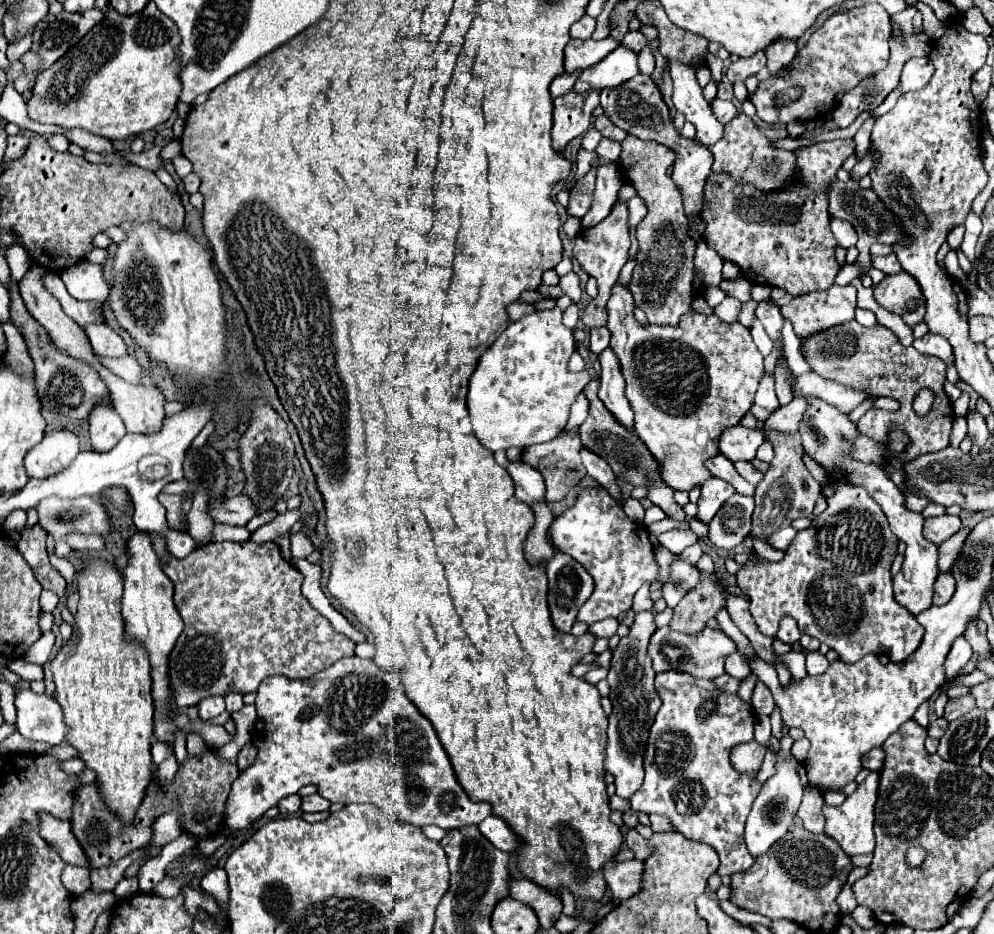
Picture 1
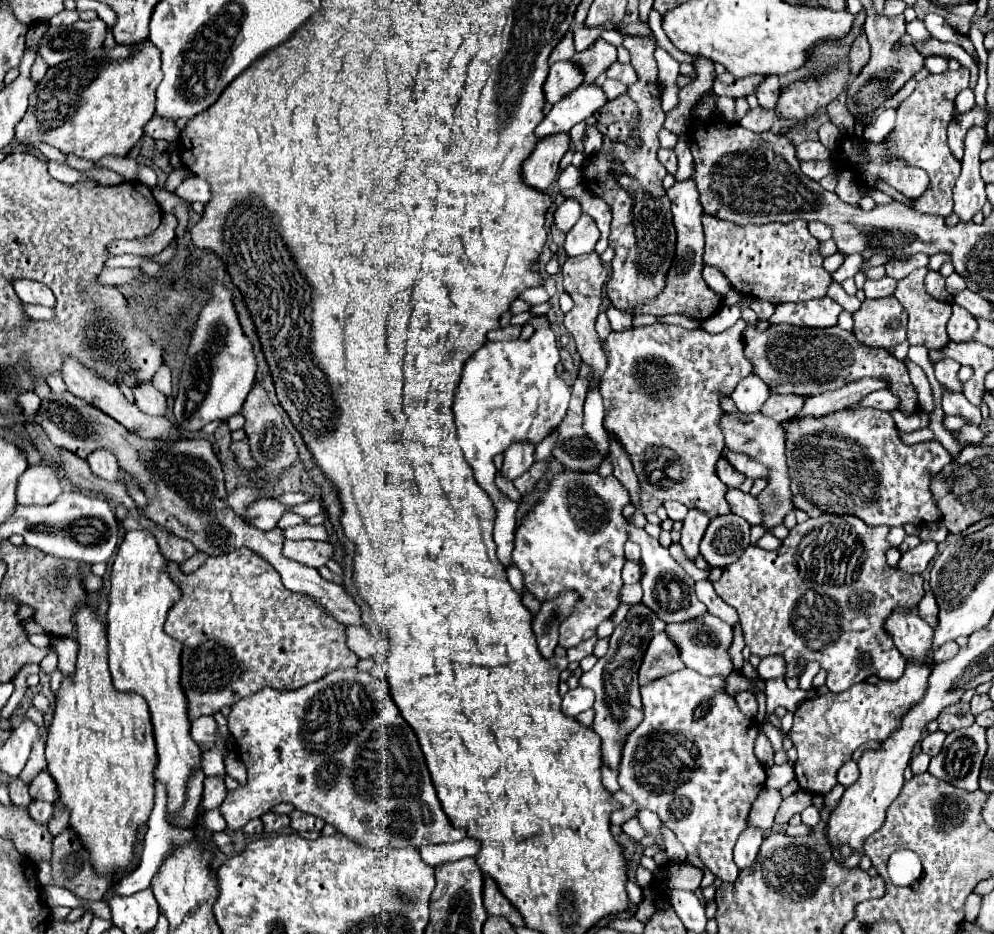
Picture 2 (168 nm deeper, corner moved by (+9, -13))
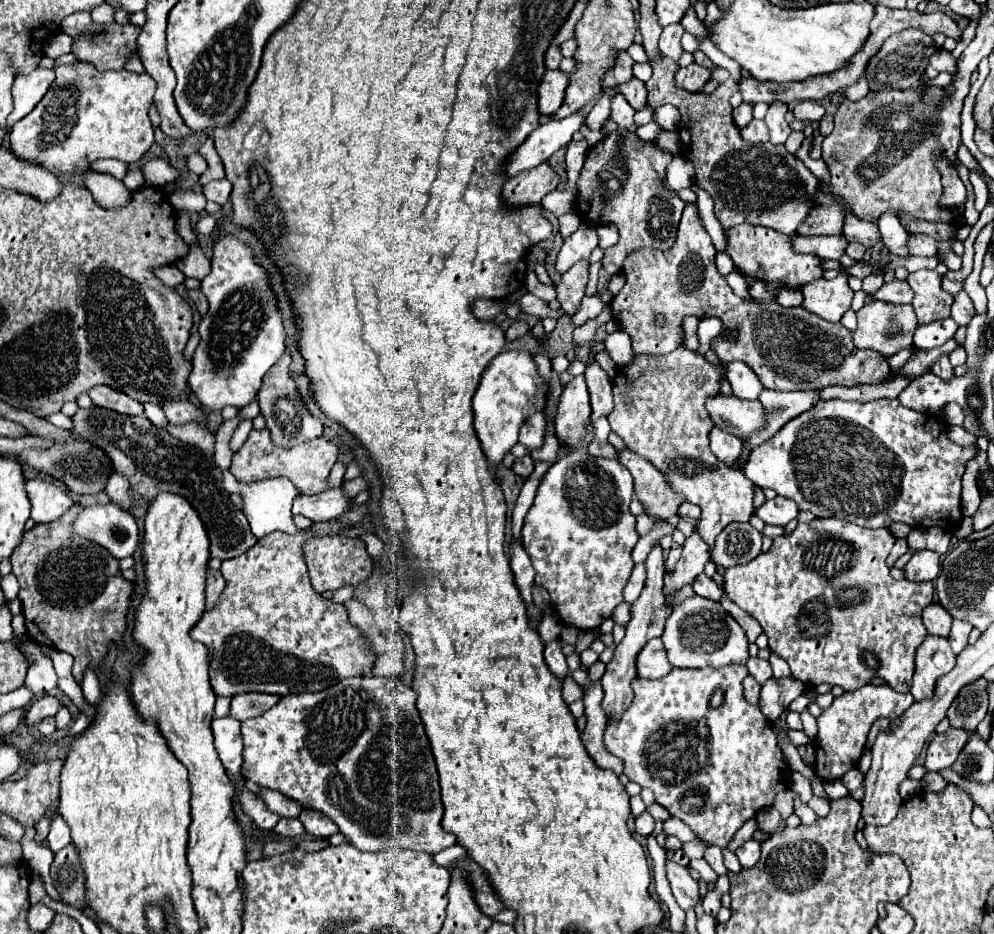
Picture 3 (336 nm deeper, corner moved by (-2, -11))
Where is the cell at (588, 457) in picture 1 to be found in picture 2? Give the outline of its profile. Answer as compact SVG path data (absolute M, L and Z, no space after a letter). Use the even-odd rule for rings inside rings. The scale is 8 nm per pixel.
M628 524L628 538L636 542L642 548L642 564L646 568L646 574L642 576L640 584L644 590L642 602L666 624L668 622L684 622L692 620L706 612L706 606L696 598L694 592L694 580L684 572L684 568L670 556L668 548L662 548L660 542L646 534L646 530L640 530L632 524Z

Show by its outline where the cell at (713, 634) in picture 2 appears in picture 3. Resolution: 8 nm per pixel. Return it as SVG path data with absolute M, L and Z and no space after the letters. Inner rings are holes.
M701 596L689 598L689 602L683 602L671 612L661 640L665 642L669 662L677 668L723 668L727 664L745 664L749 660L745 630L741 630L719 602Z

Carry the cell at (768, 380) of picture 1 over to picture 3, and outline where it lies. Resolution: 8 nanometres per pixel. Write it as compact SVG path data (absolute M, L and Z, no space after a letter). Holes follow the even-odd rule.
M729 362L727 368L729 368L727 380L733 388L733 394L741 400L759 400L763 384L755 376L755 372L743 362Z

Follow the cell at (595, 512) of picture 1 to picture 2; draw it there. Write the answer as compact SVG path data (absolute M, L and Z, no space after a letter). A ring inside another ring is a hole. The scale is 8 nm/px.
M566 468L564 472L556 474L552 480L548 480L548 490L540 494L536 506L530 508L530 512L522 518L522 524L516 530L516 546L514 546L514 564L524 574L524 586L526 590L538 598L540 602L554 600L564 590L576 590L578 592L578 604L574 606L574 612L560 622L560 644L564 648L572 648L580 644L586 638L596 636L596 626L602 620L608 620L616 608L620 606L618 590L622 586L622 566L626 562L624 558L624 542L626 536L626 524L628 520L622 516L622 508L630 502L630 496L614 476L602 478L596 470L594 472L574 472Z

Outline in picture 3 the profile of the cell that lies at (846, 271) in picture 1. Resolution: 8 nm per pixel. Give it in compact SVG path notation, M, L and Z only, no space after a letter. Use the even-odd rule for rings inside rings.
M953 251L943 255L943 257L937 255L937 258L940 262L943 262L951 271L959 270L962 266L962 258L956 255Z

